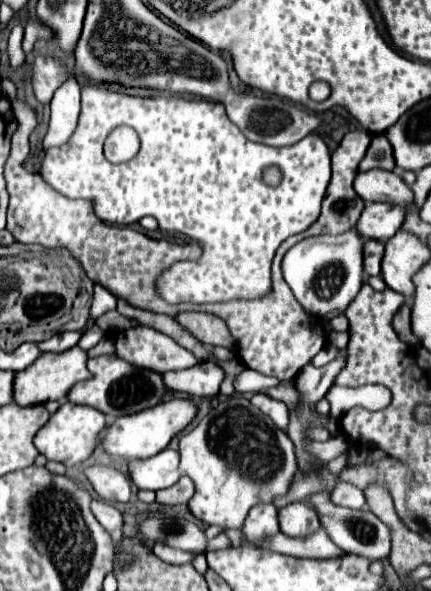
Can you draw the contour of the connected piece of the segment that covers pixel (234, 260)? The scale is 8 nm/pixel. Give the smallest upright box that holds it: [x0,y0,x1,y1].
[33,56,331,304]

